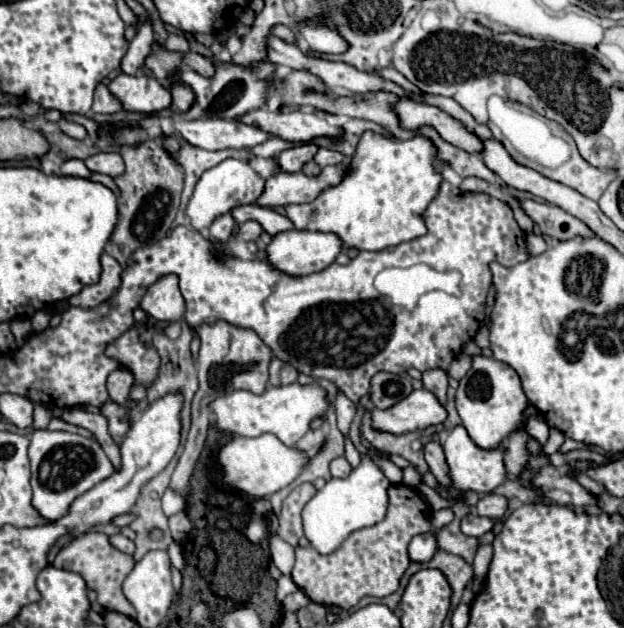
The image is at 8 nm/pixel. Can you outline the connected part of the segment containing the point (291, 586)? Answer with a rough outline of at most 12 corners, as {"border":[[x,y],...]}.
{"border":[[290,576],[278,578],[276,598],[282,602],[288,594],[296,592]]}

